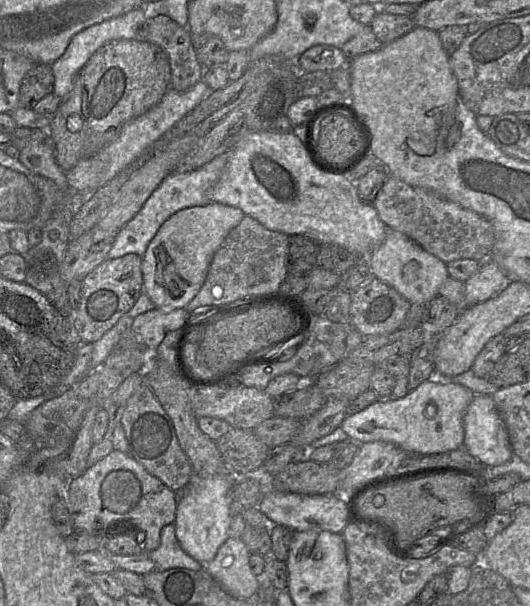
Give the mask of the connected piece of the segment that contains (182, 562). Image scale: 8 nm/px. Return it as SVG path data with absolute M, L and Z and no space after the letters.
M168 524L161 529L160 545L149 552L148 557L155 564L155 570L164 571L172 568L199 570L201 563L188 555L180 546L175 533L175 524Z

